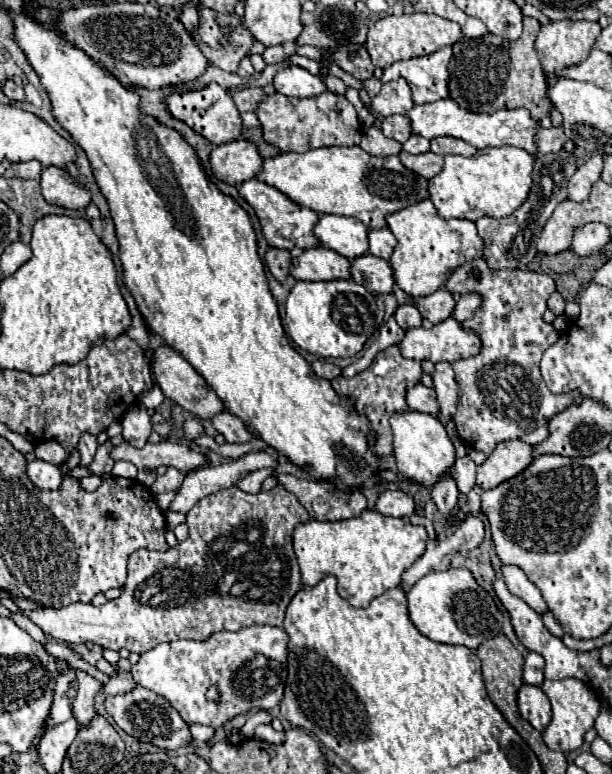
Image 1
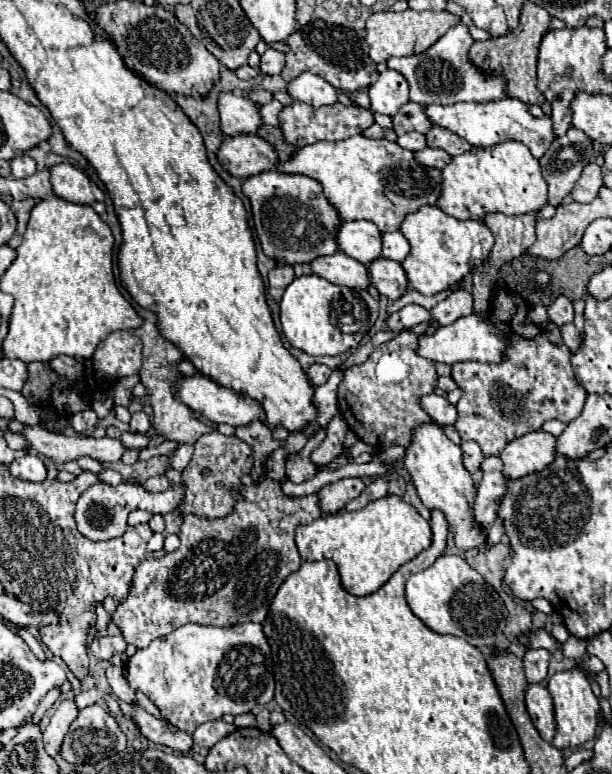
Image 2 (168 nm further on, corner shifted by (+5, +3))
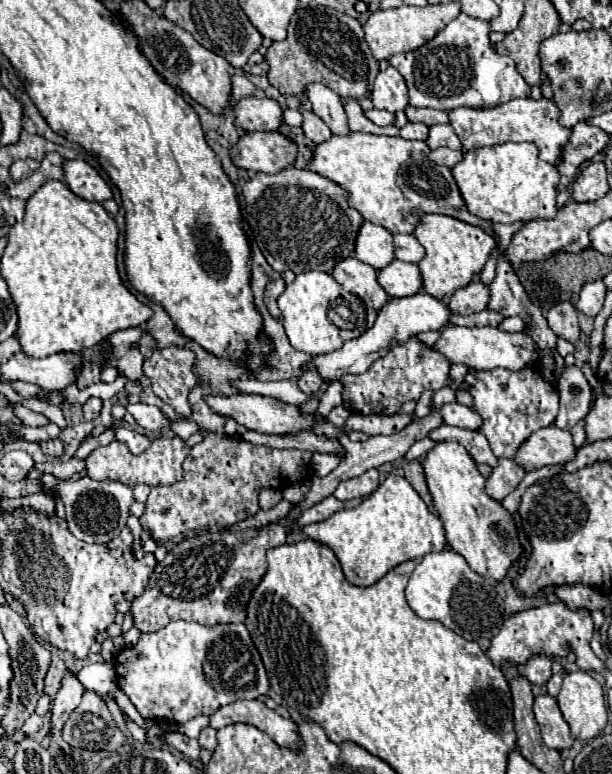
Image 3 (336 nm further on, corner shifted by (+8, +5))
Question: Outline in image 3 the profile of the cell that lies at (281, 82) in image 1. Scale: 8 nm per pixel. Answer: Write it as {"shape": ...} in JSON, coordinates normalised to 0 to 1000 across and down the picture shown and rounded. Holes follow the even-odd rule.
{"shape":[[[510,107],[503,115],[503,128],[510,130],[513,146],[539,164],[539,169],[546,174],[572,174],[572,164],[569,164],[569,149],[562,143],[559,128],[536,115],[526,107]]]}

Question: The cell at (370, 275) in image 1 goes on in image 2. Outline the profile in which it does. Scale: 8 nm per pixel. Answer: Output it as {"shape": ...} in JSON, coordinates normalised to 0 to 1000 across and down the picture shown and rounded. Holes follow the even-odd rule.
{"shape":[[[626,332],[600,342],[600,355],[603,355],[606,371],[613,371],[623,381],[629,381],[639,389],[652,386],[665,376],[665,368],[668,368],[655,342],[649,337],[636,337]]]}

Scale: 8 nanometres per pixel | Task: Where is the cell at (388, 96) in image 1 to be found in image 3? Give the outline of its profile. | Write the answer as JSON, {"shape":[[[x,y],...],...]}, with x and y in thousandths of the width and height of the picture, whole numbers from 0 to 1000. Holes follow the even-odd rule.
{"shape":[[[634,84],[618,94],[605,125],[614,141],[631,141],[644,146],[660,143],[667,136],[667,115],[660,99],[641,84]]]}

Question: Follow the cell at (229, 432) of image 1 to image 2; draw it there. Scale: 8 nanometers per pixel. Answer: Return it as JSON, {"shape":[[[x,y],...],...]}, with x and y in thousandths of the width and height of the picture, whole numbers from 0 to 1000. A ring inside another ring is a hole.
{"shape":[[[413,544],[407,549],[394,549],[384,554],[384,562],[400,570],[410,580],[413,580],[413,590],[417,590],[417,598],[413,598],[413,606],[410,606],[410,619],[413,621],[430,621],[433,614],[430,614],[430,606],[433,606],[433,590],[453,580],[462,570],[449,570],[446,567],[446,559],[426,547],[426,544]]]}

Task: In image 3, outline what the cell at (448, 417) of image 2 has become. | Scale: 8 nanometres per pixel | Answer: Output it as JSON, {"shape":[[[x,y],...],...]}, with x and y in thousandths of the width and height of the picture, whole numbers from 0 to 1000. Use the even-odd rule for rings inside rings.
{"shape":[[[732,521],[719,531],[722,531],[722,541],[729,549],[755,552],[765,557],[781,557],[788,552],[788,539],[768,526],[758,526],[748,521]]]}

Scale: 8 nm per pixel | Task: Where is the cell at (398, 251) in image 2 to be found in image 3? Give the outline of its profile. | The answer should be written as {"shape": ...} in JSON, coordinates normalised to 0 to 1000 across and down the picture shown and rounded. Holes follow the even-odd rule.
{"shape":[[[647,301],[644,304],[644,319],[647,319],[647,335],[654,335],[654,337],[683,340],[696,329],[693,319],[683,314],[683,309],[676,304]]]}

